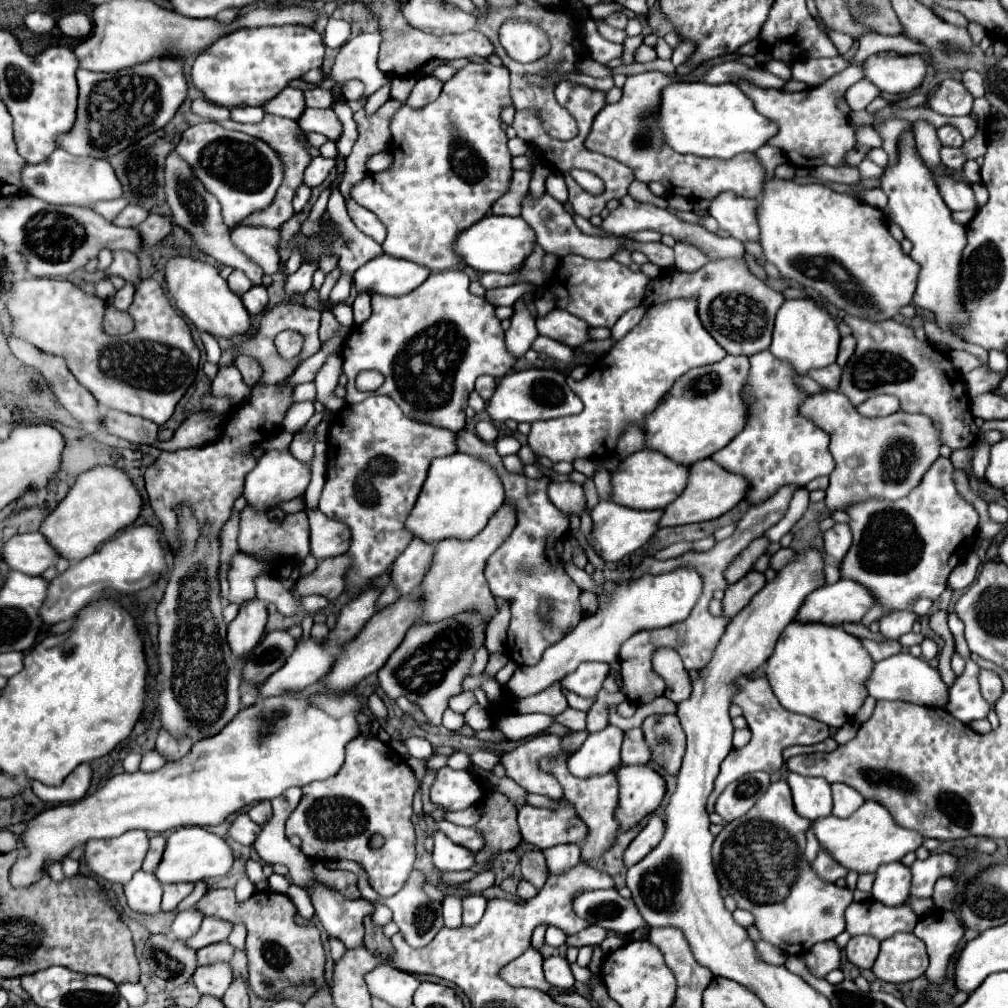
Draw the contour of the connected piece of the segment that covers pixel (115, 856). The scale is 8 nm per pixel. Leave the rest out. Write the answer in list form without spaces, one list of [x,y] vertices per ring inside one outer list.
[[[130,830],[110,840],[90,840],[86,844],[86,868],[98,878],[116,884],[128,884],[148,852],[148,834]]]

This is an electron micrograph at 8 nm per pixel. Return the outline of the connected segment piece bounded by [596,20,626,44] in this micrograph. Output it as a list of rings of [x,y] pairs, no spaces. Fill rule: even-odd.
[[[596,20],[596,24],[598,24],[598,32],[600,32],[606,40],[618,42],[618,44],[624,42],[624,38],[626,38],[626,32],[624,32],[624,30],[616,30],[616,28],[608,26],[604,20]]]

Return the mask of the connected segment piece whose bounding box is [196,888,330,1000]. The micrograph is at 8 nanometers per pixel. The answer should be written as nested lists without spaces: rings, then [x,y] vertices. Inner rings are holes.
[[[210,890],[196,904],[196,908],[206,916],[218,916],[238,924],[240,920],[246,924],[246,954],[250,960],[250,986],[258,998],[274,1000],[282,990],[290,986],[314,986],[316,990],[330,990],[330,984],[324,976],[324,948],[320,942],[320,932],[316,924],[310,920],[308,926],[300,926],[294,922],[296,906],[290,902],[286,894],[270,892],[254,892],[250,900],[238,904],[234,898],[234,890]]]

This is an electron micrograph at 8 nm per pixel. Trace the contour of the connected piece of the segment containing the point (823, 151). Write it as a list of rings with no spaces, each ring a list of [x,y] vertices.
[[[862,64],[846,68],[844,72],[832,76],[822,86],[808,88],[802,92],[792,92],[792,94],[782,90],[758,88],[748,82],[738,82],[738,88],[742,88],[746,96],[750,96],[750,100],[754,102],[756,110],[762,116],[770,118],[778,126],[776,136],[772,136],[768,144],[774,148],[780,148],[792,164],[800,162],[802,168],[816,168],[820,164],[840,168],[840,166],[848,166],[846,154],[856,146],[854,130],[858,126],[850,122],[848,114],[842,114],[836,108],[836,100],[838,96],[844,94],[848,86],[852,86],[858,80],[862,80]]]

